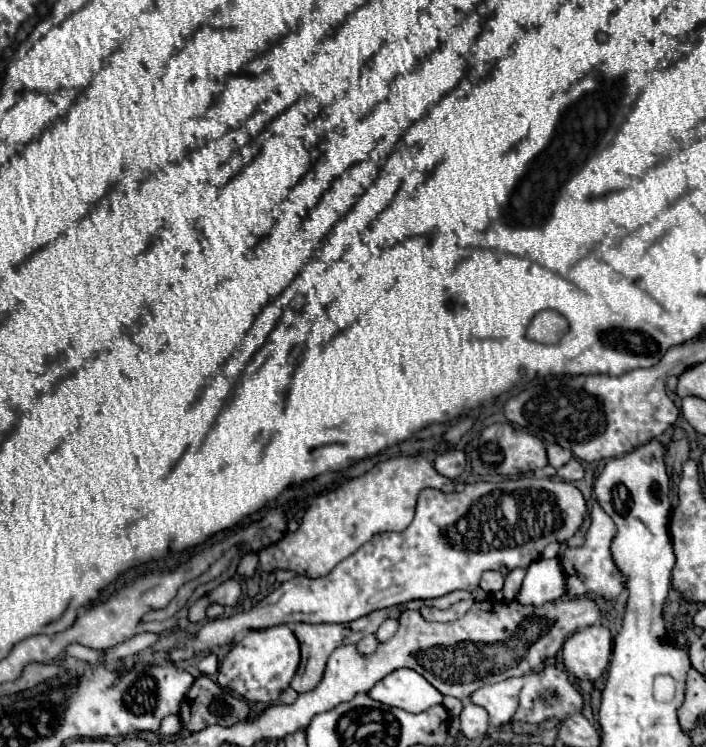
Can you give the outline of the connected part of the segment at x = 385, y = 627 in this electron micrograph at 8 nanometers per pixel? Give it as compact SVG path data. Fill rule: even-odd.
M385 619L385 623L381 623L381 627L377 629L375 637L379 643L385 643L395 635L395 631L397 631L397 619Z

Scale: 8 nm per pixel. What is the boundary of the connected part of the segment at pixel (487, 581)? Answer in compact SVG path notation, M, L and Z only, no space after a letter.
M485 571L483 577L481 577L481 585L479 587L483 591L487 591L487 593L497 593L497 591L501 591L503 581L505 581L505 577L499 571Z

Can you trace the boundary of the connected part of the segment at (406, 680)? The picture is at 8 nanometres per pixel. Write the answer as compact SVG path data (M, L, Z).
M397 669L389 673L369 691L369 697L409 713L421 713L443 701L443 695L413 669Z

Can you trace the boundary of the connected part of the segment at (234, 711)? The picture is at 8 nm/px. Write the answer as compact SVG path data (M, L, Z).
M199 675L195 679L195 683L191 685L191 689L181 705L181 711L179 711L179 717L181 717L183 727L187 731L201 731L209 725L231 727L231 725L237 725L241 721L247 721L251 715L253 715L253 707L245 699L237 697L233 691L229 691L225 687L219 687L219 683L215 683L207 675Z

